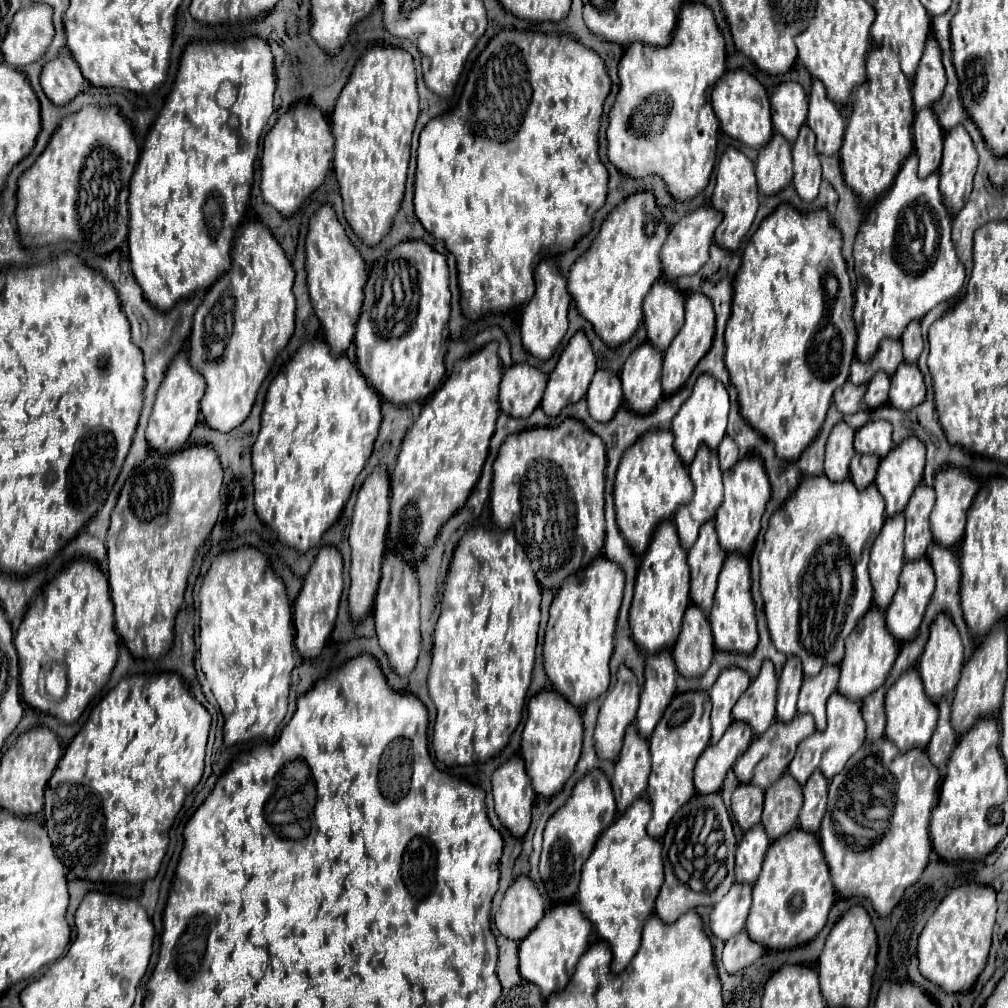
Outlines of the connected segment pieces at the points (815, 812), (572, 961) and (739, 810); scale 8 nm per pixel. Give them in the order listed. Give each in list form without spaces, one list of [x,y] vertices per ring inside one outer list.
[[[815,772],[803,786],[805,804],[799,814],[799,828],[803,828],[809,834],[819,832],[827,808],[827,786],[829,782],[825,780],[825,776],[821,776],[821,772]]]
[[[563,904],[561,908],[551,908],[541,924],[519,944],[519,974],[523,980],[535,984],[541,990],[543,998],[549,998],[555,992],[563,992],[571,982],[575,966],[581,954],[589,946],[591,924],[581,916],[577,904]]]
[[[739,784],[733,794],[733,816],[743,832],[761,822],[763,812],[763,790],[753,784]]]

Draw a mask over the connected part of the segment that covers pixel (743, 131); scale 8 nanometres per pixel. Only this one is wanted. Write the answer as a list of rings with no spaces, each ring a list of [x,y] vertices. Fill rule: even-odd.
[[[731,70],[723,76],[721,82],[711,92],[711,104],[713,110],[721,122],[721,130],[729,134],[731,138],[743,142],[749,148],[765,148],[773,136],[773,124],[771,124],[771,106],[769,106],[769,94],[767,90],[747,72],[747,70]]]

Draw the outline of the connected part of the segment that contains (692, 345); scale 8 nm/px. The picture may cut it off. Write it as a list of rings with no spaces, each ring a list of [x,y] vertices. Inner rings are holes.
[[[689,294],[685,302],[685,324],[675,336],[675,340],[671,342],[671,346],[667,348],[665,360],[663,360],[661,385],[665,396],[675,394],[687,382],[697,362],[709,352],[713,332],[715,332],[715,312],[713,312],[711,300],[703,294]]]

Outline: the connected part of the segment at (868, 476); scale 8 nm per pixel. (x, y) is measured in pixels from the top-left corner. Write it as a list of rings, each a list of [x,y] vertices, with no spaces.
[[[855,454],[853,460],[851,460],[851,480],[853,480],[853,484],[859,490],[867,488],[869,484],[873,484],[877,468],[879,468],[877,456],[857,456]]]

